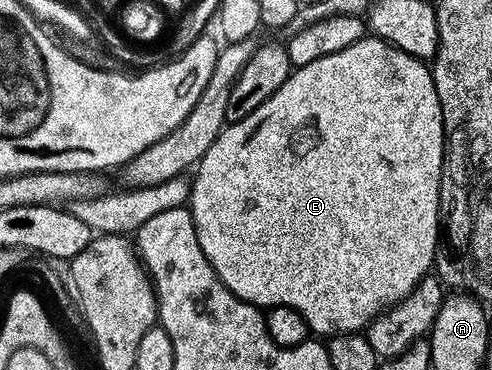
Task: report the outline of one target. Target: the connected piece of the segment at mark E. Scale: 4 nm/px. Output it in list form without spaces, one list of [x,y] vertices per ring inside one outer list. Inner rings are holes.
[[[364,38],[345,50],[337,50],[337,54],[295,68],[281,90],[261,102],[249,118],[227,124],[194,169],[189,207],[197,230],[197,242],[201,242],[205,258],[209,258],[221,282],[225,282],[237,298],[260,310],[289,306],[303,315],[308,329],[316,337],[330,338],[342,332],[363,332],[376,316],[382,316],[388,308],[403,301],[432,271],[437,260],[435,247],[439,240],[441,244],[439,183],[442,169],[443,115],[430,67],[418,56],[402,52],[386,40]]]

